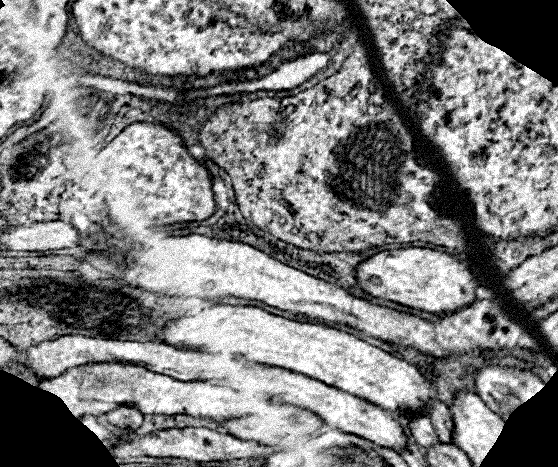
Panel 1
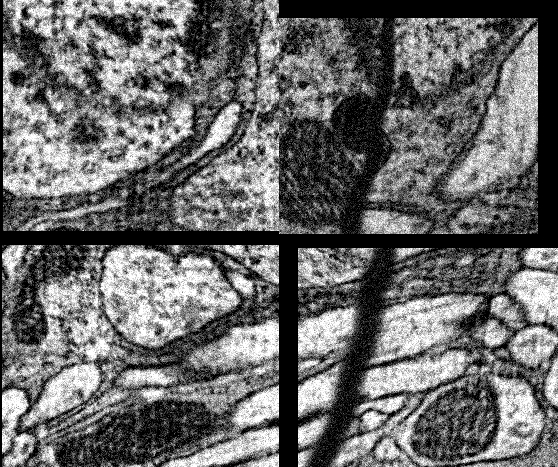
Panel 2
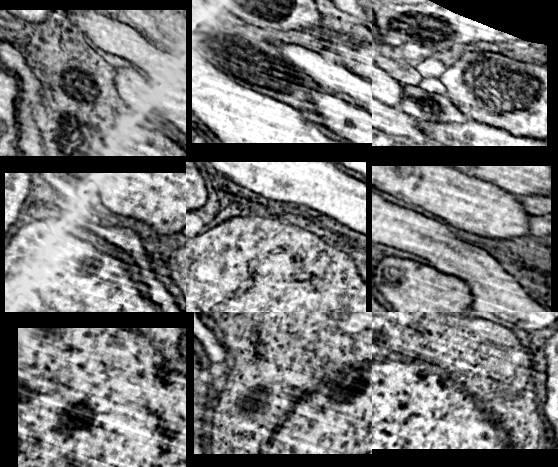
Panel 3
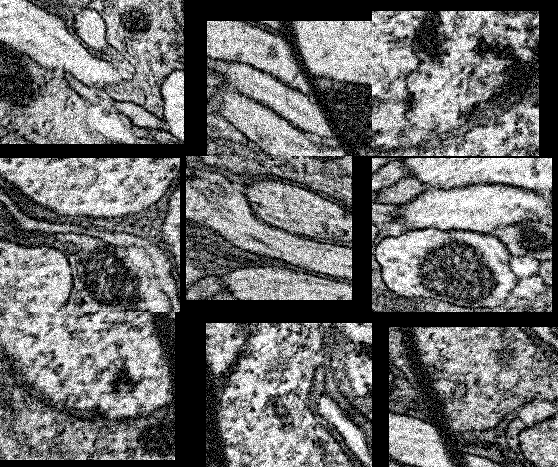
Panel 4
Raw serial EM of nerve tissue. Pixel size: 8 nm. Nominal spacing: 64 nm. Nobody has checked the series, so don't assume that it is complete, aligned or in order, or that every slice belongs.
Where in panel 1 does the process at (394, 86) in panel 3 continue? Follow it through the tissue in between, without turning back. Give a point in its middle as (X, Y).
(75, 394)

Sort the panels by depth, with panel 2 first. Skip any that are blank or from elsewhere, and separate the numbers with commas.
2, 1, 4, 3

